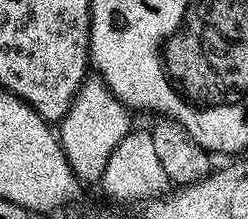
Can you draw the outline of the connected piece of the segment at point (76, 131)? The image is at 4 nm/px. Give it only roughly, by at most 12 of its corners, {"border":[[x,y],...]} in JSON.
{"border":[[81,86],[57,137],[85,184],[133,126],[108,88]]}

